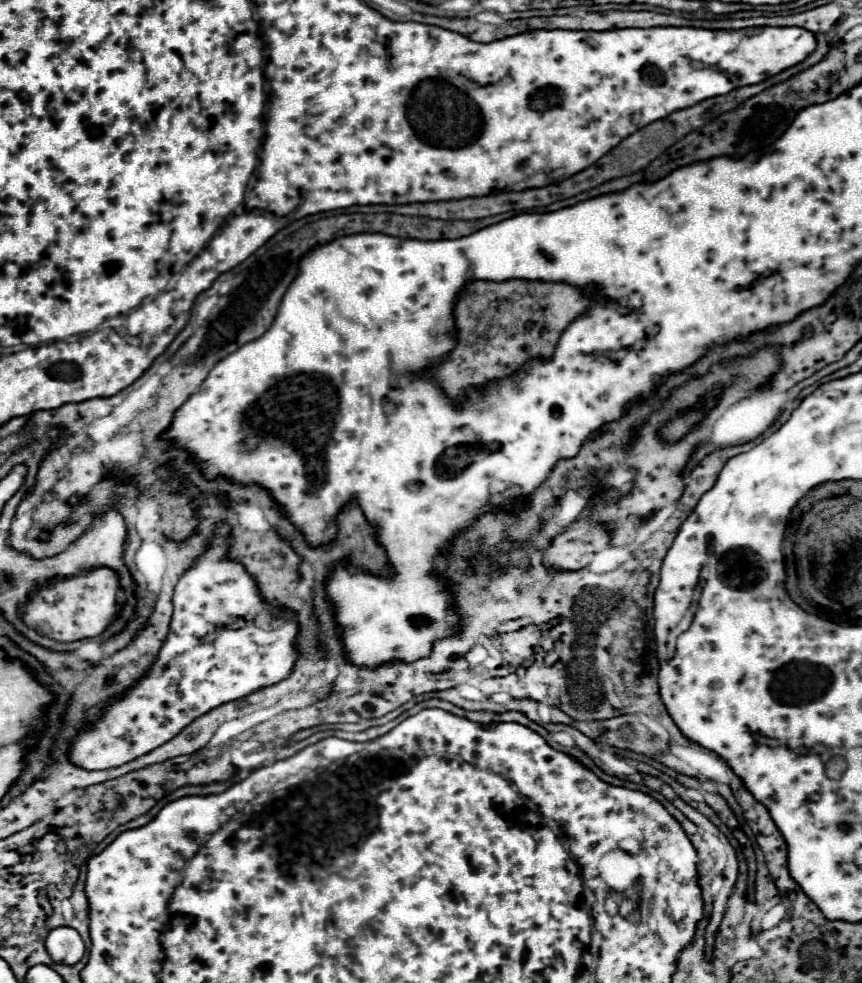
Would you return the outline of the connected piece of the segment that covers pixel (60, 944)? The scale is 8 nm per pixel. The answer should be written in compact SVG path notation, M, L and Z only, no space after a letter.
M56 927L46 937L46 949L56 963L74 965L84 955L84 941L72 927Z

